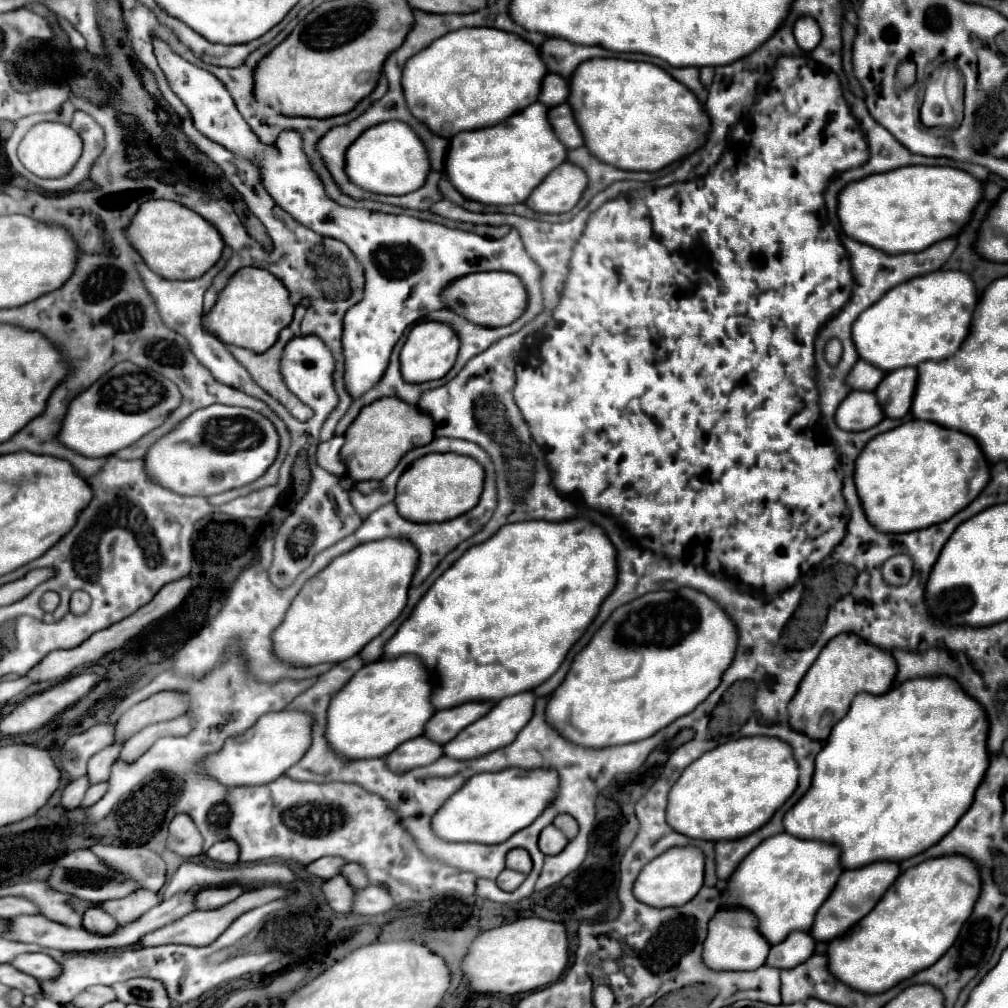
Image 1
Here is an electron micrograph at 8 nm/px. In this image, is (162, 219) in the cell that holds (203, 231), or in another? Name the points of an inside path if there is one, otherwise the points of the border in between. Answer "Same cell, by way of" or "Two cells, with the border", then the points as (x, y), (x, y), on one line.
Same cell, by way of (182, 225)

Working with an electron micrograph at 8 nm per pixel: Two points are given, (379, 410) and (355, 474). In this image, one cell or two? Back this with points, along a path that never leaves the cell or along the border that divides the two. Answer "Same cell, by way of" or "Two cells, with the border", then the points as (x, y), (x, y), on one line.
Same cell, by way of (375, 441), (366, 472)

